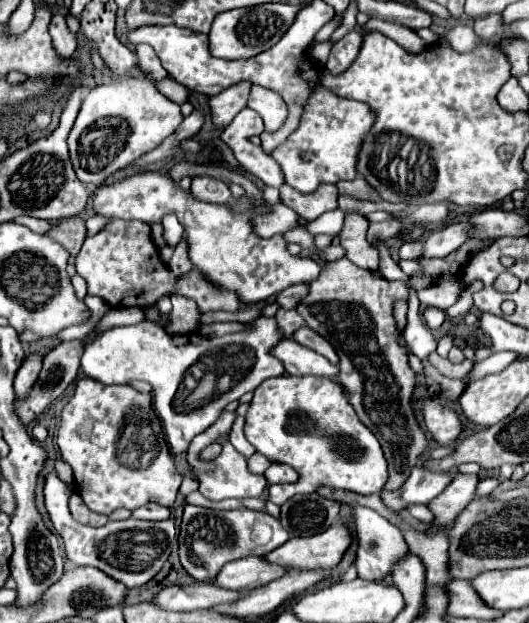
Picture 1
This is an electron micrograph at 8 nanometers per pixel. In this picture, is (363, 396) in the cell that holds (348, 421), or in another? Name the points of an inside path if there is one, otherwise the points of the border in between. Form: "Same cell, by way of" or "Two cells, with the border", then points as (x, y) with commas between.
Two cells, with the border (337, 381), (346, 391), (349, 403), (355, 409), (355, 413), (361, 420), (361, 423), (366, 425), (373, 432), (373, 435), (377, 437), (387, 460)

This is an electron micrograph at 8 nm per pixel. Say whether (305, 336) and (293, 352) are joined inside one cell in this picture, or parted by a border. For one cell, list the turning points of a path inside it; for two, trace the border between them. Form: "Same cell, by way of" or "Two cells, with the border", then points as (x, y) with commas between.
Two cells, with the border (293, 338), (297, 343), (320, 353), (323, 357), (329, 359), (331, 363), (338, 364)

